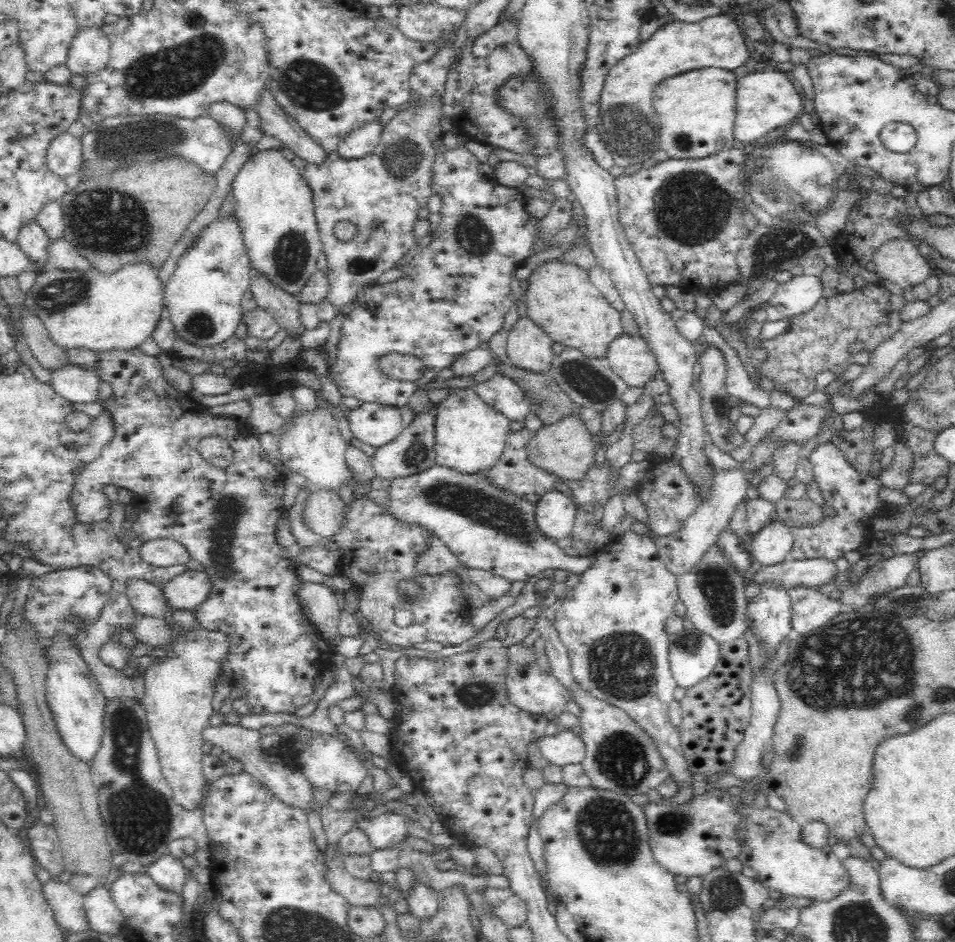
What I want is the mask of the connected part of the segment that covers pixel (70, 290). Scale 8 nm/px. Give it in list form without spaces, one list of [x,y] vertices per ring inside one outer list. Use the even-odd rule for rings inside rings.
[[[137,262],[124,264],[122,268],[116,270],[116,272],[106,273],[100,272],[100,269],[90,267],[86,268],[84,272],[78,272],[77,270],[60,270],[60,269],[46,269],[44,268],[39,272],[38,278],[36,278],[36,284],[26,293],[22,294],[25,299],[25,305],[32,310],[36,316],[41,318],[41,321],[45,324],[48,334],[51,334],[53,342],[58,346],[64,348],[88,348],[95,353],[100,350],[108,350],[112,348],[120,349],[133,349],[139,347],[142,342],[147,338],[150,338],[152,331],[158,326],[160,319],[165,315],[165,304],[163,301],[165,292],[165,286],[162,286],[162,282],[158,280],[158,268],[155,264],[149,262]]]

